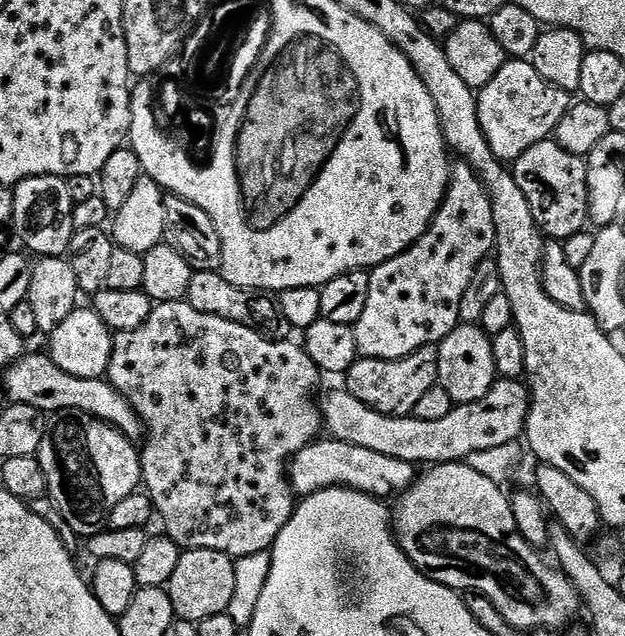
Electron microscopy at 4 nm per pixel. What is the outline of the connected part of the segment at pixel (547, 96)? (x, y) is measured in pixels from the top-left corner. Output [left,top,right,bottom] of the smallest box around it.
[477,58,572,162]

